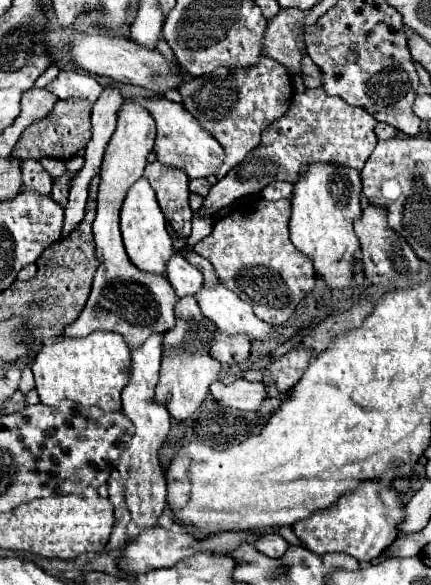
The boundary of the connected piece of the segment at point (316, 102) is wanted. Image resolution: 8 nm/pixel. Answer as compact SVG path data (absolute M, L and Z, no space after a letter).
M322 87L306 89L304 93L294 95L290 109L262 131L260 145L210 189L198 213L214 215L216 211L228 207L240 197L260 193L266 185L274 181L296 183L298 177L312 163L338 163L362 171L366 159L370 157L378 141L374 135L376 125L378 121L362 107L352 107L340 97L330 97Z

